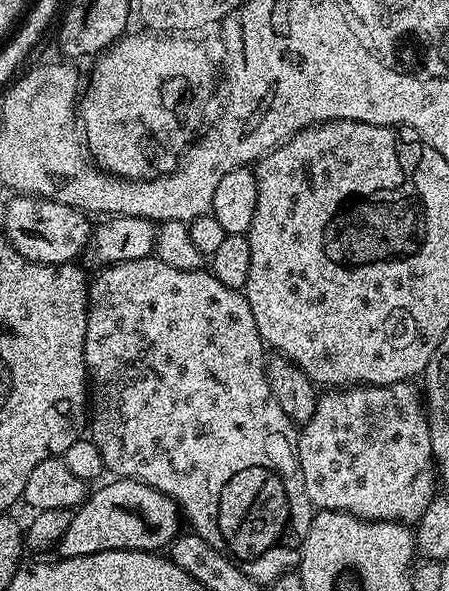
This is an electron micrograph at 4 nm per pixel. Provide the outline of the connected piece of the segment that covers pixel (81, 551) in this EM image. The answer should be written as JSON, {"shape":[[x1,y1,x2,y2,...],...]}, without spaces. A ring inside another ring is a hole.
{"shape":[[137,479,111,480,105,487,91,492,75,508,75,515,58,544,59,558,86,557,103,551,150,551,160,553,176,540,182,531,180,508,158,489],[181,523,181,527,180,527],[60,551,60,552,59,552]]}

